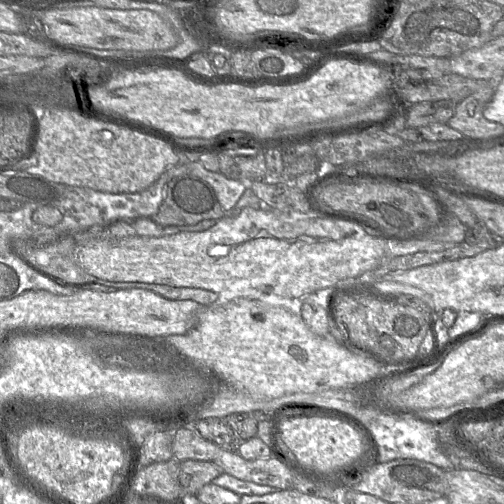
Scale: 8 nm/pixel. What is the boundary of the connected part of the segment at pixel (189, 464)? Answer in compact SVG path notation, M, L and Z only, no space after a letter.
M180 461L179 482L183 494L196 494L204 485L211 483L222 473L222 468L213 461Z

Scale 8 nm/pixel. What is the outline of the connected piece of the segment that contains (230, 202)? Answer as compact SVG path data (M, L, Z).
M199 160L188 165L188 174L197 176L211 185L225 213L233 211L236 203L248 188L247 183L229 179L221 172L207 170Z

